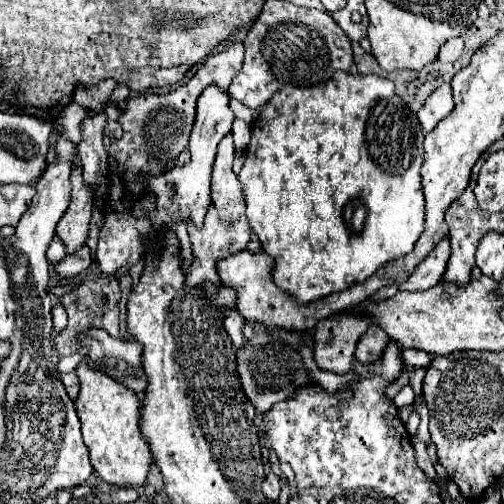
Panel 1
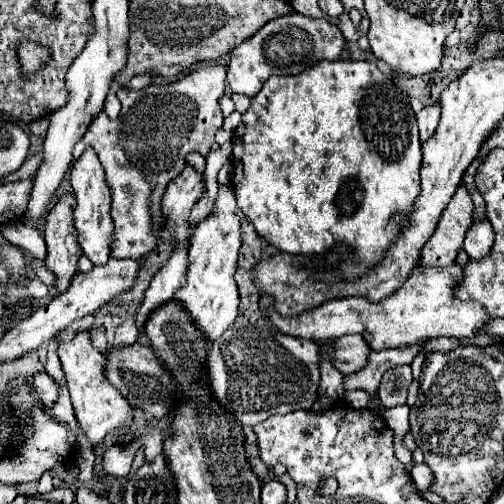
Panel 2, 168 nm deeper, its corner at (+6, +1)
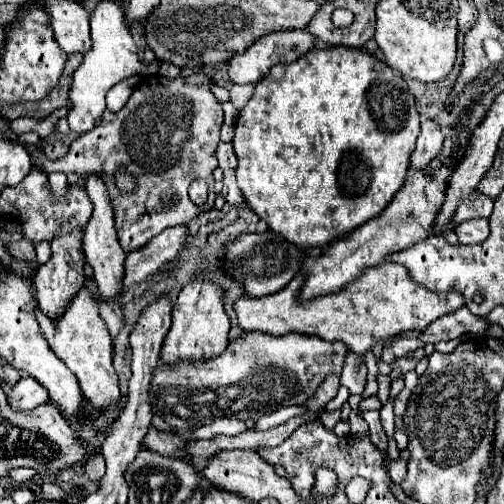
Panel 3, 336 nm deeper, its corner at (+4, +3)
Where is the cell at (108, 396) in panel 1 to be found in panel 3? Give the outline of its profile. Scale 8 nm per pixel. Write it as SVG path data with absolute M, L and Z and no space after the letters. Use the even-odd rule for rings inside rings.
M82 287L80 293L72 299L68 311L58 321L54 335L46 335L46 339L50 343L50 349L58 355L58 359L62 359L64 365L78 377L80 389L88 405L106 409L118 403L120 389L116 371L112 367L112 337L104 319L98 313L98 303L90 299L90 291L86 291L86 287Z

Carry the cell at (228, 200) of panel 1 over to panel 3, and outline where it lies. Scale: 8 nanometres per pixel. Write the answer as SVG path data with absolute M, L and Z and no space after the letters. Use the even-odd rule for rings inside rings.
M204 277L186 285L172 309L172 327L164 339L160 361L166 365L174 365L178 361L206 361L222 355L228 347L228 329L230 319L222 305L222 289Z

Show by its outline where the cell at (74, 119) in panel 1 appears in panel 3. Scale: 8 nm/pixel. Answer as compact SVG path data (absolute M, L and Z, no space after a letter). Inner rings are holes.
M160 75L144 77L140 81L140 85L136 87L136 91L132 93L132 97L128 99L126 107L120 109L118 113L104 111L102 125L80 135L70 145L70 151L68 151L66 157L50 161L34 145L28 145L26 149L32 157L34 167L40 167L46 173L62 171L66 175L76 173L76 175L82 175L82 177L86 177L86 175L102 177L106 187L108 187L108 197L110 197L112 209L114 209L114 225L116 225L116 231L118 231L120 245L126 253L136 251L136 249L144 247L152 237L162 233L164 229L180 225L180 223L188 223L200 211L204 211L204 207L194 205L188 197L188 187L194 179L206 179L208 181L210 201L206 203L206 209L210 209L214 205L212 171L218 167L216 147L218 147L218 141L220 141L220 127L224 123L224 113L222 113L220 103L216 101L216 97L210 93L210 85L212 85L212 79L206 77L206 75L190 75L188 79L178 77L178 79L172 79L172 81L166 79L166 77L160 77ZM118 165L124 165L138 179L138 187L128 195L124 195L116 189L112 173L118 169Z

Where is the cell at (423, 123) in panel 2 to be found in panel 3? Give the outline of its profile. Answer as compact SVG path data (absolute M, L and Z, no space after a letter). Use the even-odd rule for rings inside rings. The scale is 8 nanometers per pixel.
M424 119L422 121L422 133L418 137L416 149L410 155L410 167L412 169L420 169L420 167L424 169L432 159L438 157L442 143L444 143L444 135L442 135L440 127L434 121Z

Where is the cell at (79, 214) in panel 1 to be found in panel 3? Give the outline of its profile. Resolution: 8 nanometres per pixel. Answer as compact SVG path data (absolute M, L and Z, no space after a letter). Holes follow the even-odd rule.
M74 229L70 235L66 237L58 237L50 243L52 247L52 259L44 265L38 267L36 275L34 275L34 289L36 289L36 301L38 307L44 315L48 315L52 319L52 323L56 323L64 311L68 309L72 297L82 289L84 283L84 251L82 251L82 231Z

